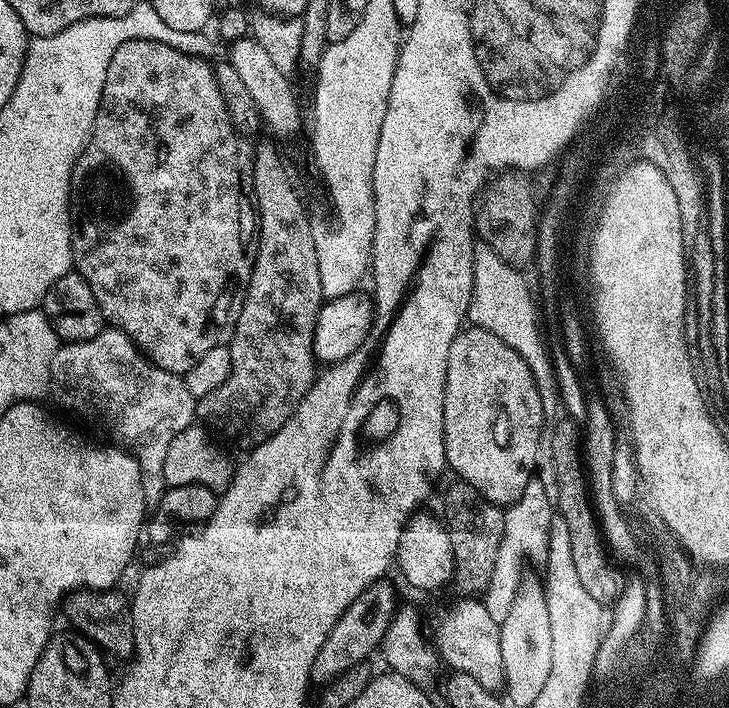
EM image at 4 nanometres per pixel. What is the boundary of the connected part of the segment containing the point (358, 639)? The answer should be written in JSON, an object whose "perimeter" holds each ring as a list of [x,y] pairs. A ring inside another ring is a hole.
{"perimeter":[[[377,582],[371,584],[359,598],[350,605],[346,614],[330,630],[328,641],[318,650],[318,658],[314,658],[312,667],[312,684],[327,686],[346,670],[355,668],[357,664],[367,661],[372,651],[379,649],[384,642],[384,636],[392,625],[392,617],[398,611],[396,604],[396,588],[392,584]]]}

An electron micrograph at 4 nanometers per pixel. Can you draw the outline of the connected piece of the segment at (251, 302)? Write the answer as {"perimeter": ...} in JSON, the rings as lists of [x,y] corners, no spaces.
{"perimeter":[[[272,144],[255,145],[254,197],[258,209],[258,247],[256,265],[252,267],[252,277],[244,305],[232,336],[232,373],[225,384],[216,384],[210,394],[199,397],[196,414],[213,433],[230,442],[230,434],[236,434],[236,442],[246,438],[246,446],[264,444],[274,434],[278,434],[286,422],[296,413],[304,395],[318,379],[317,365],[314,363],[312,343],[316,319],[326,297],[322,290],[322,274],[318,270],[318,250],[314,242],[314,220],[308,217],[288,172],[284,160]]]}

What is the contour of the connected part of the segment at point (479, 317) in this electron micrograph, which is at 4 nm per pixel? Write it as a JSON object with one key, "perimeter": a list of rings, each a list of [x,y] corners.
{"perimeter":[[[481,246],[476,248],[476,253],[474,254],[474,286],[472,287],[472,302],[468,307],[468,320],[471,321],[475,327],[481,328],[482,330],[486,330],[490,334],[494,334],[494,338],[502,338],[502,342],[506,342],[506,346],[510,346],[510,350],[514,350],[520,355],[523,360],[528,363],[529,368],[532,369],[533,373],[541,374],[540,372],[549,371],[550,368],[550,356],[546,351],[544,353],[544,336],[540,333],[540,318],[542,319],[541,313],[538,311],[538,304],[536,308],[536,300],[532,297],[532,288],[530,285],[524,281],[524,276],[519,267],[508,264],[502,258],[498,258],[498,255],[494,254],[494,250],[484,250]]]}

